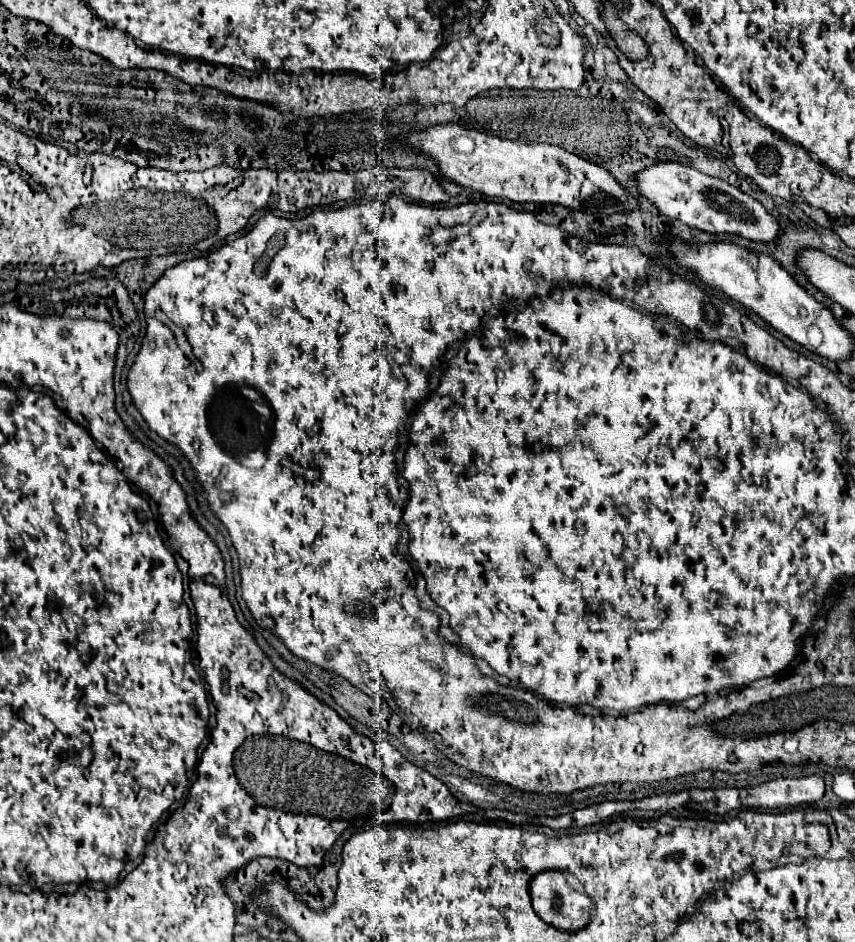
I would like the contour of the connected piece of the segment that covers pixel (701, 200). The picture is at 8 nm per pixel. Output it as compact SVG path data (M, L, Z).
M657 161L639 173L633 173L637 191L651 201L663 215L679 219L689 227L707 233L735 233L751 241L773 241L779 235L779 223L771 217L761 203L741 193L737 187L709 177L693 167L677 161Z

